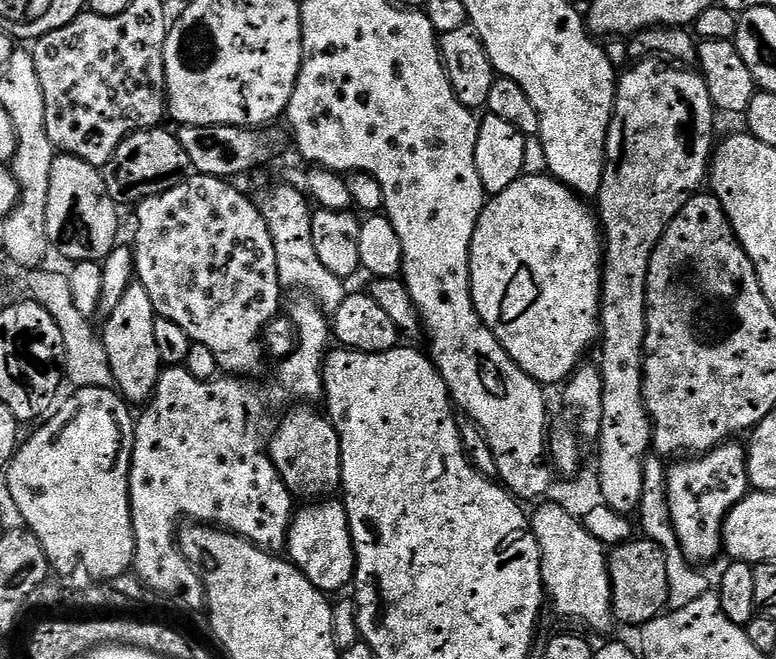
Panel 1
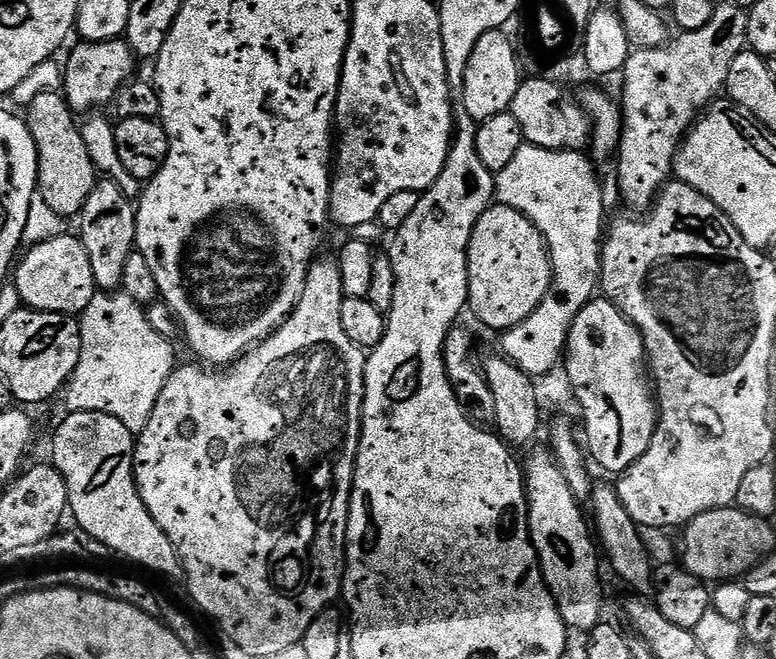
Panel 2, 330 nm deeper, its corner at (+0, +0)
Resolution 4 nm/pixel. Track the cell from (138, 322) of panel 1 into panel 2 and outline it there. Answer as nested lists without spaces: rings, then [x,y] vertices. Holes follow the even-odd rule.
[[[101,179],[94,186],[86,206],[78,217],[78,238],[90,258],[90,270],[94,270],[97,289],[115,292],[122,282],[122,270],[126,270],[126,258],[136,246],[136,204],[113,180]]]

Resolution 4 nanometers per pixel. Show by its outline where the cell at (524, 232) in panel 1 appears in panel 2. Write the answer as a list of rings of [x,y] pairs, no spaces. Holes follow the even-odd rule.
[[[493,203],[478,218],[468,243],[468,302],[467,307],[488,328],[503,330],[513,328],[522,323],[546,298],[548,288],[552,284],[552,257],[548,255],[540,231],[529,222],[518,210],[508,208],[504,204]]]

